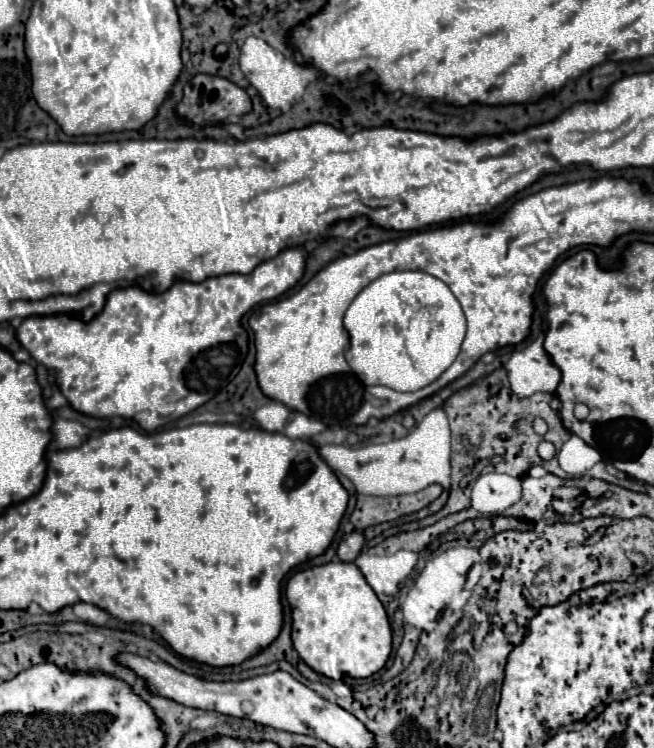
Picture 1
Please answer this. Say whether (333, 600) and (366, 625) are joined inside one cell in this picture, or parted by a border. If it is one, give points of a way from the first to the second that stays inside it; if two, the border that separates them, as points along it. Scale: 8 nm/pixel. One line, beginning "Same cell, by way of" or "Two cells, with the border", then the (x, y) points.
Same cell, by way of (351, 615)

